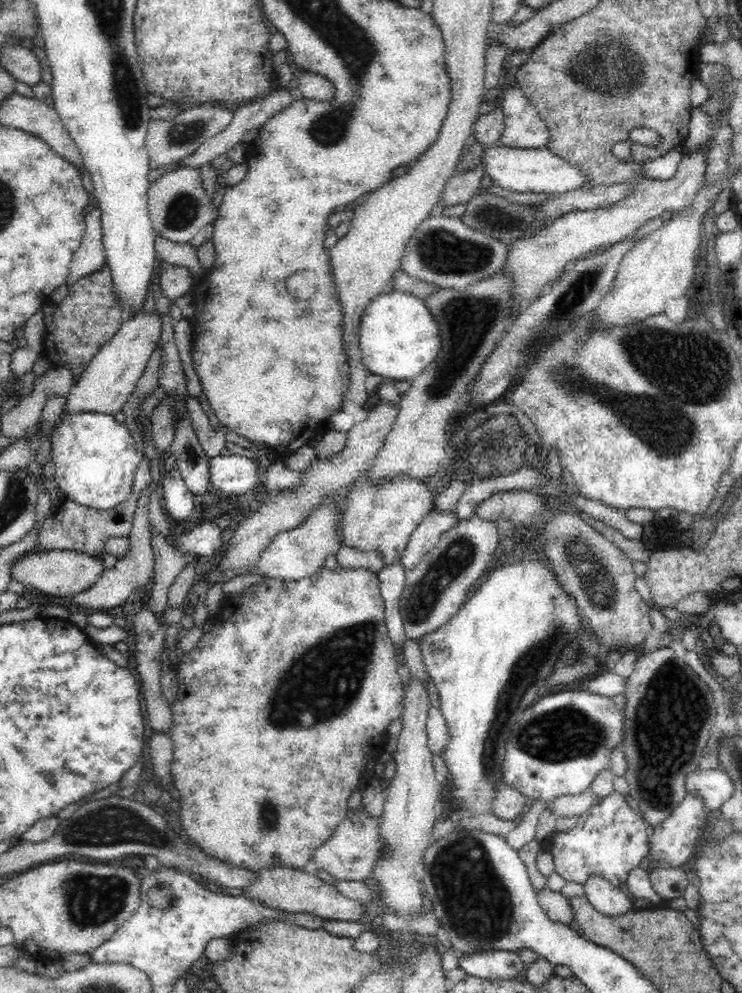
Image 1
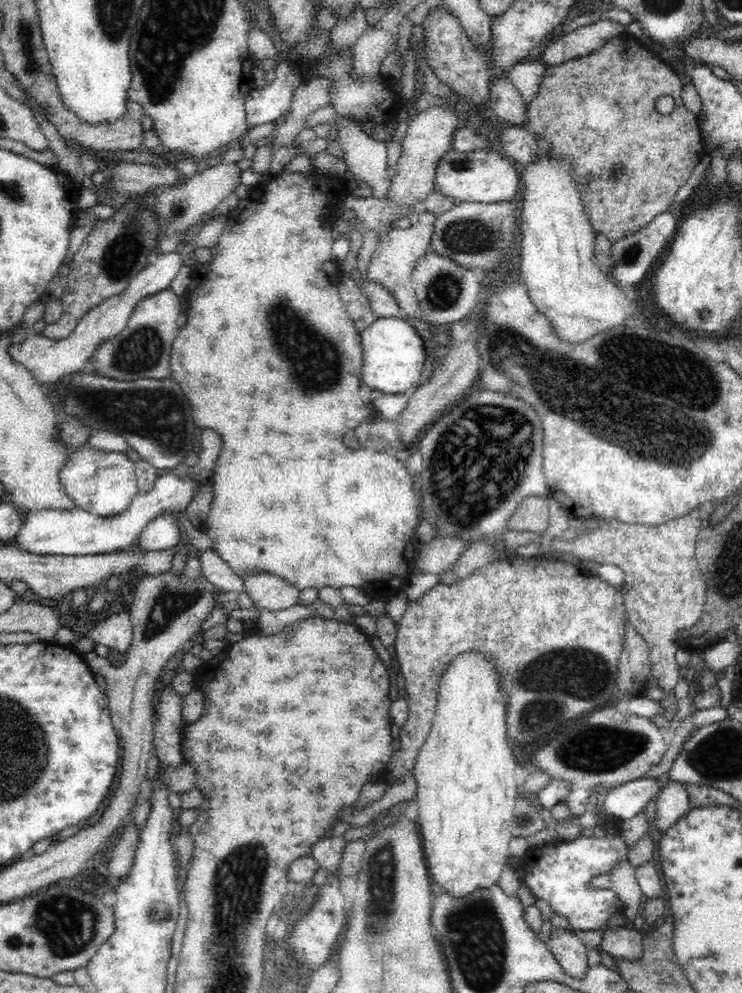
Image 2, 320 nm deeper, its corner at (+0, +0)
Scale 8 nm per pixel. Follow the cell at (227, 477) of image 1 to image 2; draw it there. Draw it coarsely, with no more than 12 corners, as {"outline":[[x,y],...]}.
{"outline":[[164,471],[117,516],[25,516],[14,542],[42,556],[124,552],[156,516],[184,512],[194,479]]}

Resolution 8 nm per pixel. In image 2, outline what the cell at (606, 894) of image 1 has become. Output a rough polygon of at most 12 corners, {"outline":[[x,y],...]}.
{"outline":[[625,926],[605,932],[601,950],[616,962],[643,955],[643,935]]}

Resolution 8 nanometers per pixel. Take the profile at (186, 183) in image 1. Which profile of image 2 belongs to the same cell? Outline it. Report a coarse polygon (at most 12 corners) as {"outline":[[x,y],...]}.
{"outline":[[236,163],[197,172],[156,198],[164,232],[179,233],[241,184]]}

